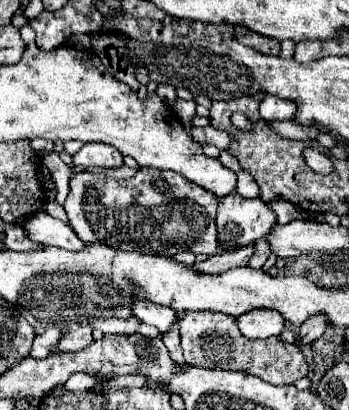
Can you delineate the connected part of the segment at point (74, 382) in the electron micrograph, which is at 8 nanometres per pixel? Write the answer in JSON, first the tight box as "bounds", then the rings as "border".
{"bounds":[69,372,103,392],"border":[[[77,372],[77,374],[73,374],[73,376],[69,378],[69,390],[71,390],[71,392],[75,392],[75,390],[89,390],[89,388],[93,388],[93,386],[99,384],[99,382],[103,382],[103,380],[95,380],[95,378],[91,378],[89,374]]]}

